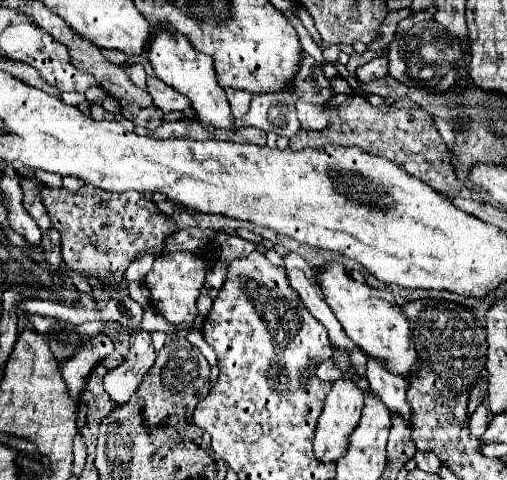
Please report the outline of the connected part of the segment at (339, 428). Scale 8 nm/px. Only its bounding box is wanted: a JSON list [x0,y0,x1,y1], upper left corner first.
[313,350,363,464]

